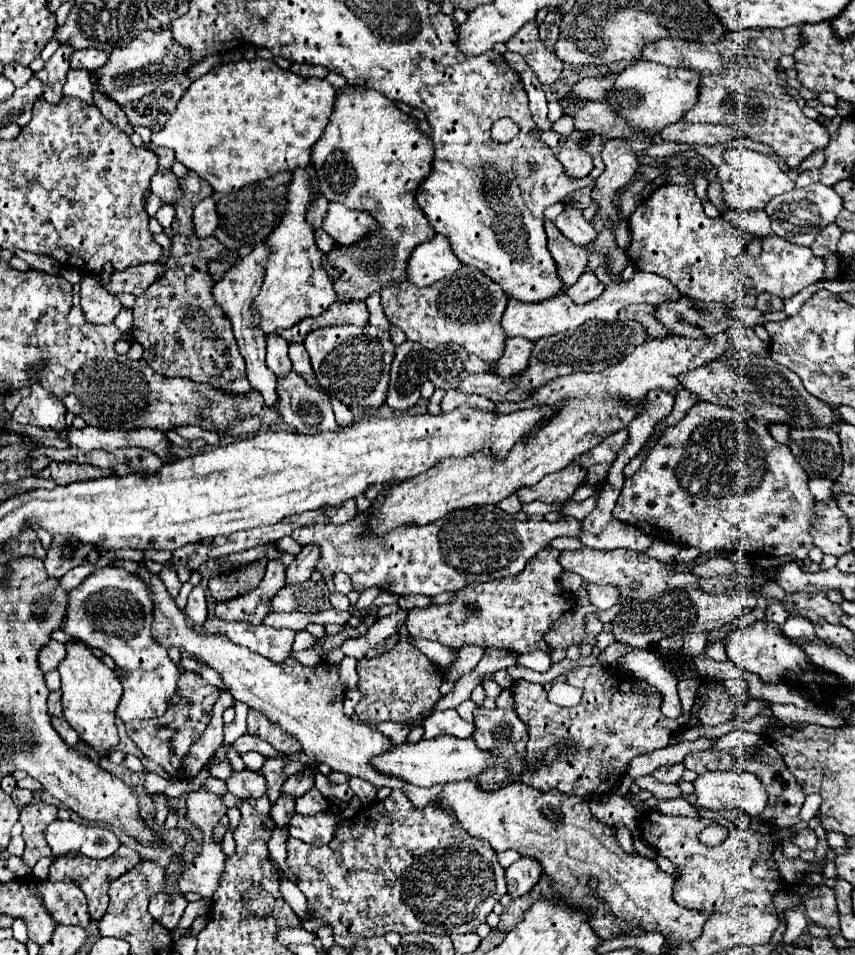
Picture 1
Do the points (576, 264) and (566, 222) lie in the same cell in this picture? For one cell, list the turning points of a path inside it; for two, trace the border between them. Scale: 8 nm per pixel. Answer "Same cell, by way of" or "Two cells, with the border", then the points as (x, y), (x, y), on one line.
Two cells, with the border (554, 222), (554, 226), (556, 226), (557, 231), (561, 232), (561, 235), (564, 235), (574, 244), (586, 247)

